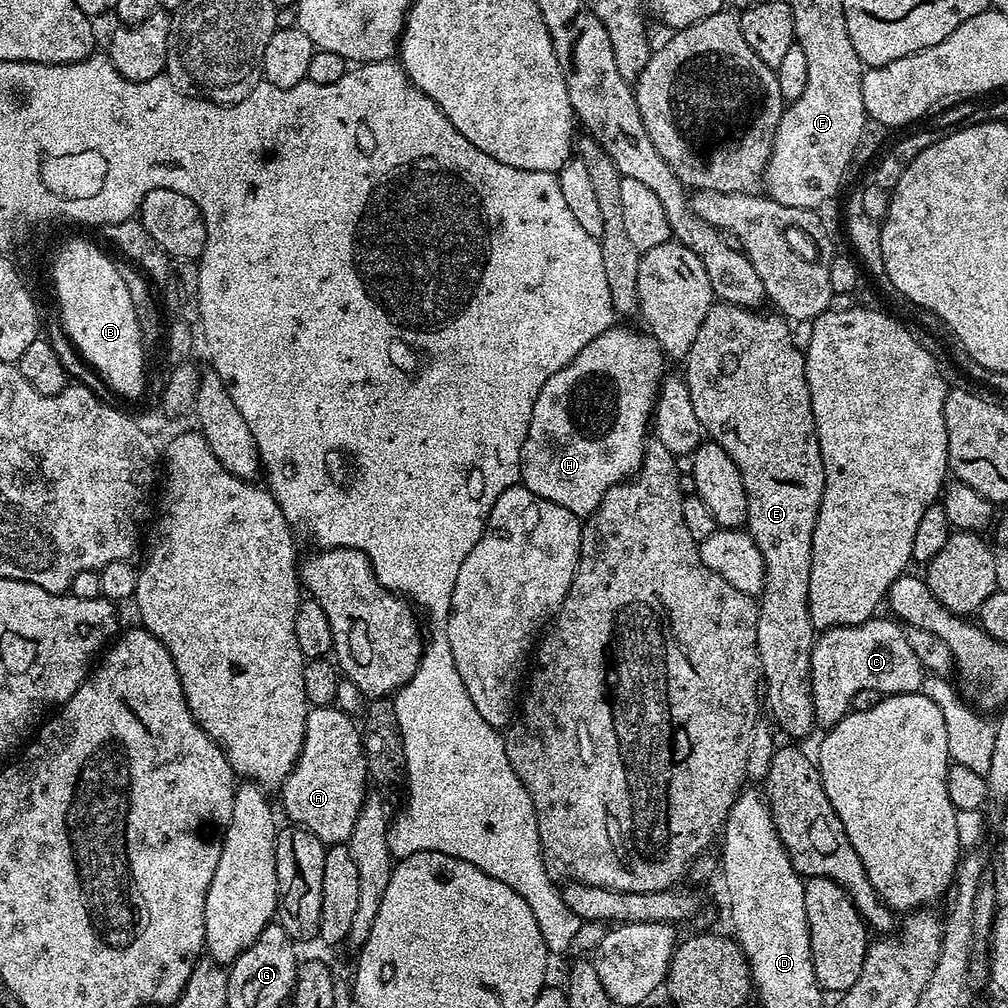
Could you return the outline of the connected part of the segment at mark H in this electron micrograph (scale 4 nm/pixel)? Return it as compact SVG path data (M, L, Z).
M619 326L607 328L605 332L598 334L598 338L594 338L589 344L582 346L582 350L578 350L575 358L562 370L558 370L558 374L554 374L548 379L546 386L542 386L542 390L534 402L532 420L528 423L528 433L520 451L520 479L523 487L538 494L538 498L546 498L558 506L566 506L566 510L570 510L570 514L575 516L581 518L591 516L592 511L598 506L598 502L602 502L606 490L610 490L610 486L620 484L623 480L633 476L640 468L640 463L644 461L644 446L650 436L650 421L656 403L656 393L660 391L660 385L666 376L666 371L664 372L666 356L657 340L653 340L651 335L641 332L635 332L632 328L619 328Z

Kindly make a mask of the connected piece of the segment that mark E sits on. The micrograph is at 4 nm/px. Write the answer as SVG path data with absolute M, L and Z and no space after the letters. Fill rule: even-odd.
M713 303L702 318L698 335L683 361L683 379L688 386L694 414L698 414L701 428L711 439L734 458L742 474L748 499L746 531L752 536L765 563L764 591L759 594L758 638L756 654L760 658L763 691L768 691L768 708L772 711L775 727L800 742L816 724L812 701L810 658L814 643L814 629L808 595L810 594L810 562L812 561L812 531L824 493L824 459L810 406L810 390L806 382L804 352L792 341L789 321L768 310L753 310Z

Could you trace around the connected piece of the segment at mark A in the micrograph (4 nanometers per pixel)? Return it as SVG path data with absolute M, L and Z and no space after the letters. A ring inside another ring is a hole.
M335 706L309 707L300 756L279 789L284 812L292 819L289 821L310 830L325 846L345 843L350 830L354 830L369 784L364 741L357 721Z

